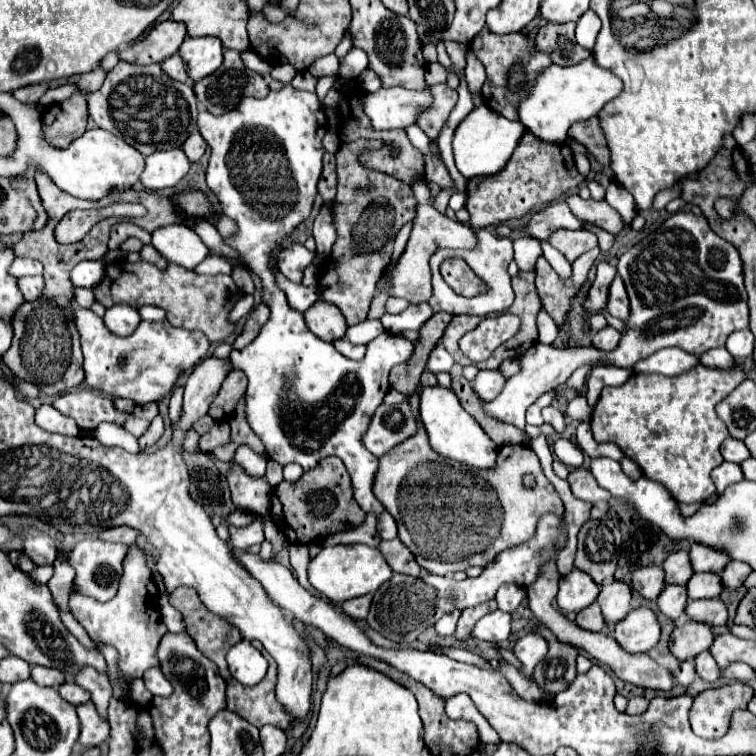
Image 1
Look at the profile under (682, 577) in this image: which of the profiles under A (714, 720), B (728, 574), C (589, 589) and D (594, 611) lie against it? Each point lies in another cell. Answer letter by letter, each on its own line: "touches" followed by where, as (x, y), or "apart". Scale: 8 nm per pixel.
A: apart
B: apart
C: apart
D: apart

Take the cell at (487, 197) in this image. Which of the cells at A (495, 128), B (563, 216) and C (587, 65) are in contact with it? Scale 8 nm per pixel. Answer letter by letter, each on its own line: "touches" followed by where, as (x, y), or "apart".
A: touches (504, 164)
B: touches (548, 204)
C: touches (543, 139)

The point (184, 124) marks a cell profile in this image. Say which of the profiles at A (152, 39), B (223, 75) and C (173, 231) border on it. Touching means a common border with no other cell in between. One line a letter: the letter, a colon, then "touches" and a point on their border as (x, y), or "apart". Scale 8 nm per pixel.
A: touches (139, 63)
B: touches (194, 93)
C: apart

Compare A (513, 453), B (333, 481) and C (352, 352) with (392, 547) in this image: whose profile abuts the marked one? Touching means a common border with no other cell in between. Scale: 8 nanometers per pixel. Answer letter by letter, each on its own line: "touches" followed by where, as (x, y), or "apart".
A: touches (410, 551)
B: apart
C: apart

